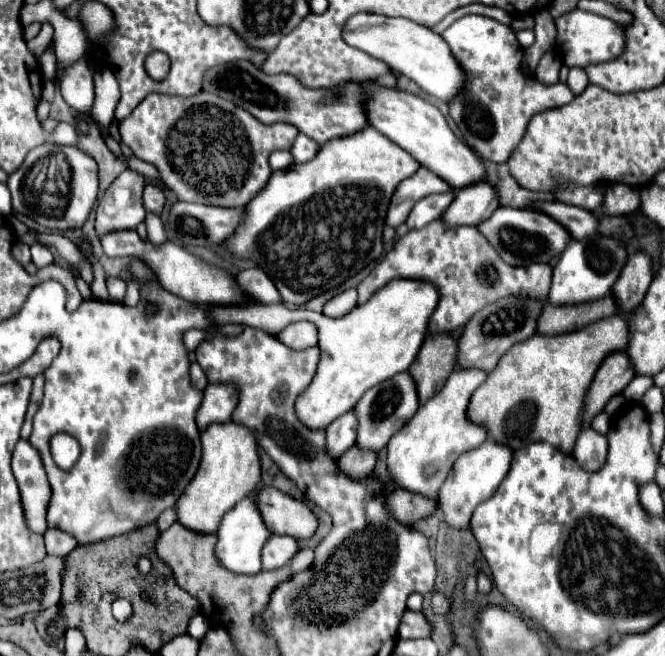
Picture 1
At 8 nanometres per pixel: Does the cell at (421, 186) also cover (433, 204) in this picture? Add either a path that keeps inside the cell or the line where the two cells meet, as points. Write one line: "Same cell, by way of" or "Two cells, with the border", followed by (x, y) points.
Two cells, with the border (405, 223), (412, 207), (420, 199), (441, 192), (454, 192)

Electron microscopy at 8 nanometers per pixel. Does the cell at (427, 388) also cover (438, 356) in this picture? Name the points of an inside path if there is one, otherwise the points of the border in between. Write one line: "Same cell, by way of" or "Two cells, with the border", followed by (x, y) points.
Same cell, by way of (436, 373)

